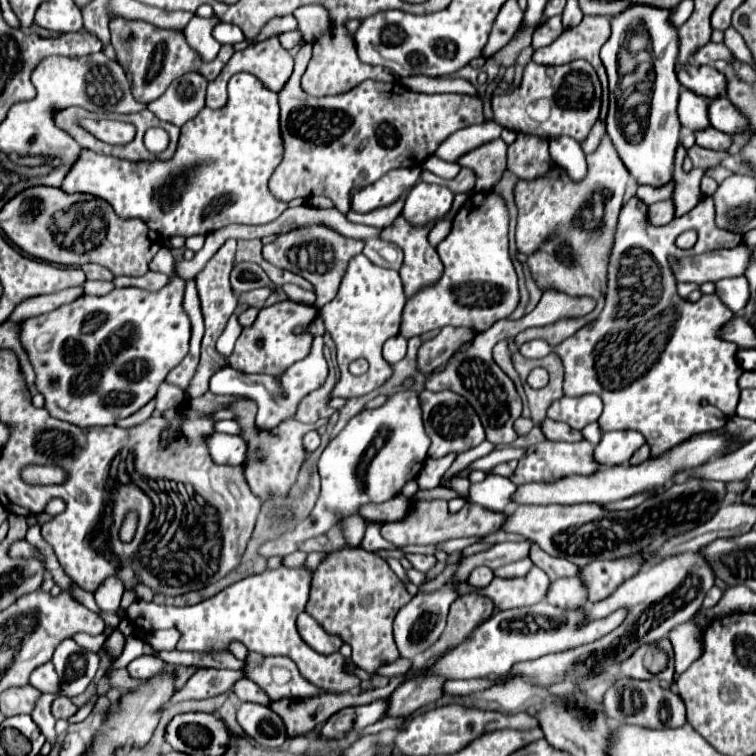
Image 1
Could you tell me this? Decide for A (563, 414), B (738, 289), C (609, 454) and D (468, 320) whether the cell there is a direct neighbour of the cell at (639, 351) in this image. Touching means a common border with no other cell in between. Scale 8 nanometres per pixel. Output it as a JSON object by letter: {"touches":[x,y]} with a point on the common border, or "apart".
{"A":{"touches":[589,393]},"B":{"touches":[723,303]},"C":{"touches":[628,429]},"D":"apart"}

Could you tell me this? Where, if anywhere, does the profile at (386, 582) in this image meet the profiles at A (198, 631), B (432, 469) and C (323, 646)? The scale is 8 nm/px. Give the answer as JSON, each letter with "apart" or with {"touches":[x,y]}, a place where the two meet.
{"A":{"touches":[309,591]},"B":"apart","C":{"touches":[323,627]}}

